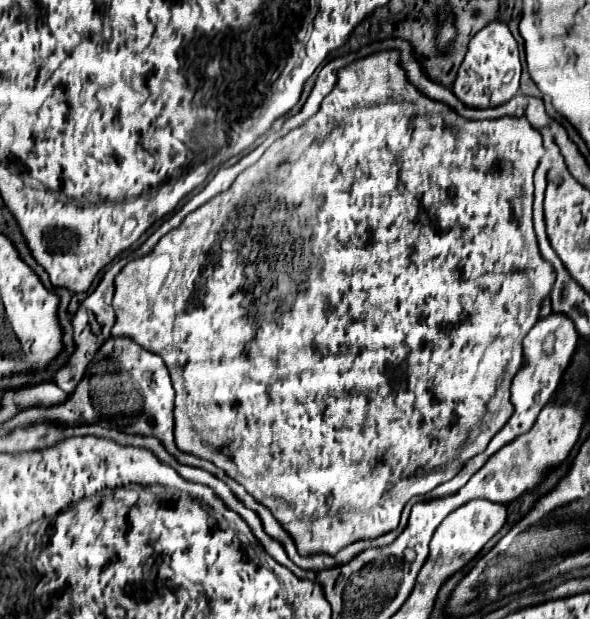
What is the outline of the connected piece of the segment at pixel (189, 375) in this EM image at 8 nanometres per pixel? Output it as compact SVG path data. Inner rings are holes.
M393 50L373 52L341 68L339 80L323 100L321 110L303 126L279 138L249 166L251 192L245 196L247 210L241 224L233 224L231 230L221 234L219 246L215 248L215 262L203 268L203 280L195 280L187 238L181 242L187 232L175 232L173 248L167 248L169 242L167 236L163 236L147 256L127 262L115 278L115 326L111 334L131 336L141 346L159 346L157 354L167 360L175 400L179 400L179 408L173 408L177 448L225 470L225 474L239 482L259 504L271 510L303 556L311 552L335 554L355 540L375 538L397 528L403 506L413 496L451 480L469 458L487 448L491 438L513 414L509 388L521 366L521 342L539 318L541 300L551 292L553 270L551 264L539 256L531 222L533 172L543 152L541 134L531 128L527 118L463 120L451 108L423 98L407 82L399 54ZM249 288L259 288L259 296L249 300ZM315 346L343 346L345 352L335 356L335 352L321 352ZM335 460L351 460L351 464L339 464L339 468L335 468Z

